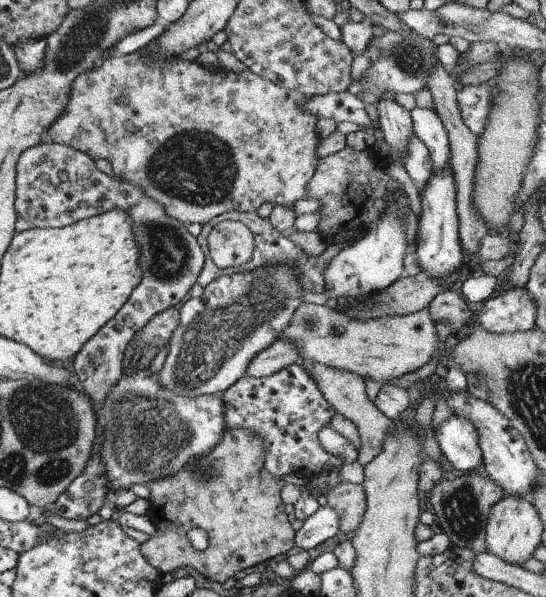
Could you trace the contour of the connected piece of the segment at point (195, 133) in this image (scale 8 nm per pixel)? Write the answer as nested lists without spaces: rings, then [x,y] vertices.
[[[144,47],[129,53],[129,55],[103,58],[91,71],[77,75],[73,79],[73,83],[69,85],[69,89],[71,91],[69,91],[67,105],[65,105],[63,113],[51,123],[51,127],[46,131],[51,137],[52,143],[76,149],[93,160],[105,159],[105,161],[109,161],[114,177],[135,183],[143,191],[143,195],[157,201],[159,205],[163,205],[163,211],[179,223],[197,223],[202,226],[215,216],[228,211],[256,211],[261,203],[271,203],[272,206],[283,205],[283,207],[293,210],[293,203],[297,199],[305,200],[307,198],[305,187],[317,165],[315,148],[320,139],[314,131],[315,117],[301,109],[305,99],[309,99],[309,97],[301,95],[298,91],[287,91],[272,81],[255,75],[247,68],[239,73],[220,68],[210,70],[201,67],[195,60],[182,60],[178,57],[165,59],[161,63],[161,67],[157,67],[157,63],[147,61]]]

